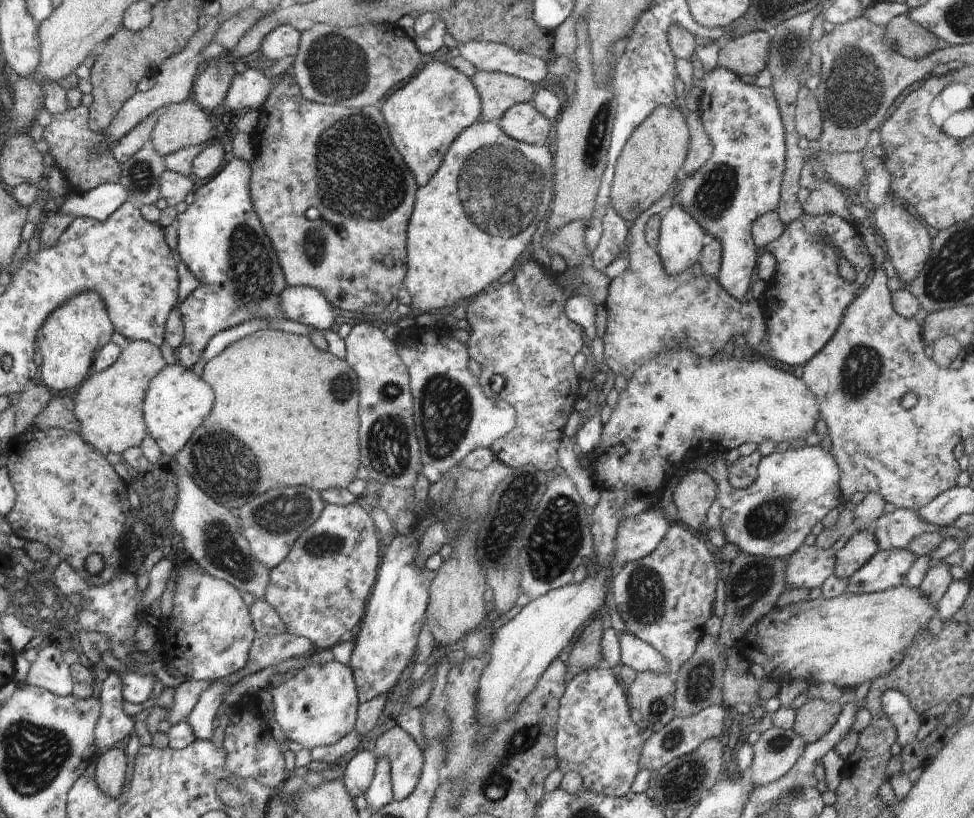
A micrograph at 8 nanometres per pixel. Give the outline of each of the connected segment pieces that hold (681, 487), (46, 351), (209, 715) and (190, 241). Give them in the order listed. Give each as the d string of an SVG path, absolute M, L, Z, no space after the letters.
M688 471L673 488L678 521L691 530L702 526L710 505L717 500L717 482L704 471Z
M86 291L65 300L49 314L36 333L35 346L43 356L42 370L38 374L40 382L58 392L82 385L91 373L97 352L111 342L114 333L112 321L98 294Z
M216 679L210 681L210 684L202 691L198 702L193 706L192 712L189 714L187 718L187 723L191 726L191 729L194 731L195 738L203 741L210 741L212 735L214 734L214 726L212 725L215 721L216 712L220 704L222 704L222 700L224 700L224 696L230 692L230 688L232 688L234 684L230 682L226 682L225 679Z
M234 156L225 169L194 193L194 202L186 211L177 214L178 243L175 248L180 260L186 264L200 285L176 308L182 315L184 340L176 350L176 358L182 366L192 369L202 358L210 338L220 330L232 328L252 318L283 318L279 306L279 294L288 286L271 240L262 228L254 210L249 184L253 168L250 160Z

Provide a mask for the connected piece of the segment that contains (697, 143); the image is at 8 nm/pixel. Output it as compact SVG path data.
M698 110L694 112L686 112L685 114L691 137L689 140L687 157L683 164L683 174L682 176L680 176L680 178L678 178L677 182L680 179L688 178L691 172L698 170L698 168L700 168L705 162L708 162L708 159L712 156L713 153L712 141L710 140L710 138L708 138L708 135L704 130Z

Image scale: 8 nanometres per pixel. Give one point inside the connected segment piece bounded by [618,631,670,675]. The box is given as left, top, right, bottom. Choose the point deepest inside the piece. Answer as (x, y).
(635, 653)

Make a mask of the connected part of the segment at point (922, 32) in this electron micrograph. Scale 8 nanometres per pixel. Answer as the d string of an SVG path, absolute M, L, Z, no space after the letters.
M898 15L885 24L883 39L893 51L913 61L934 52L938 42L935 34L913 23L906 15Z

